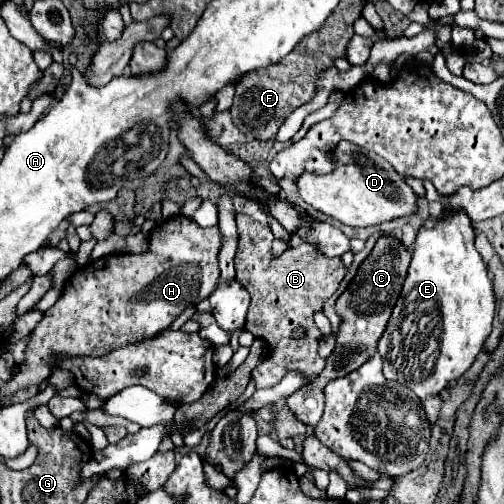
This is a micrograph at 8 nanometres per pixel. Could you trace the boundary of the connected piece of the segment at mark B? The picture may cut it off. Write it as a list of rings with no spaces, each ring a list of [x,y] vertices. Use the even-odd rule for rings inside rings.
[[[238,213],[238,249],[234,257],[236,277],[242,281],[246,291],[250,293],[252,301],[246,315],[246,325],[254,337],[260,337],[268,343],[270,357],[266,357],[254,371],[252,379],[256,389],[274,387],[288,371],[308,371],[308,375],[316,377],[324,369],[324,359],[318,357],[318,341],[322,333],[316,329],[312,315],[322,309],[324,301],[334,295],[338,283],[346,275],[346,267],[340,257],[326,257],[314,245],[302,243],[297,247],[290,247],[278,259],[272,259],[272,231],[270,227],[260,225],[248,215]],[[304,327],[308,335],[300,341],[292,339],[292,329]]]

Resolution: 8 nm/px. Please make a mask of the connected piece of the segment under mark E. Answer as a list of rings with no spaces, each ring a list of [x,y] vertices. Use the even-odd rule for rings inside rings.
[[[448,209],[438,217],[430,217],[430,225],[432,227],[420,227],[418,231],[408,277],[402,287],[402,299],[396,303],[378,347],[378,353],[384,359],[384,375],[388,379],[404,383],[420,399],[438,395],[450,381],[466,373],[482,349],[486,337],[490,335],[490,325],[496,313],[492,283],[486,263],[474,245],[474,229],[468,215],[464,215],[464,211]]]

